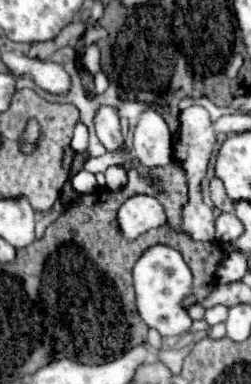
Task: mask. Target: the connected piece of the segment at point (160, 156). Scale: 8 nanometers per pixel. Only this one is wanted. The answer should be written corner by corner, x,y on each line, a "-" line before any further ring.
145,109
133,133
135,157
145,167
161,167
171,163
171,131
155,109

